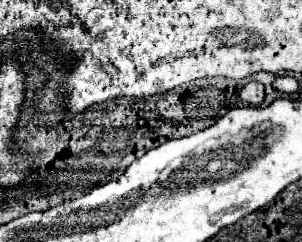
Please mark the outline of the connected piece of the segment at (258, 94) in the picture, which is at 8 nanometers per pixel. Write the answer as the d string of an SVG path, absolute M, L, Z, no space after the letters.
M249 81L243 89L241 89L241 99L249 105L261 105L265 99L265 91L263 91L263 83L259 81Z

